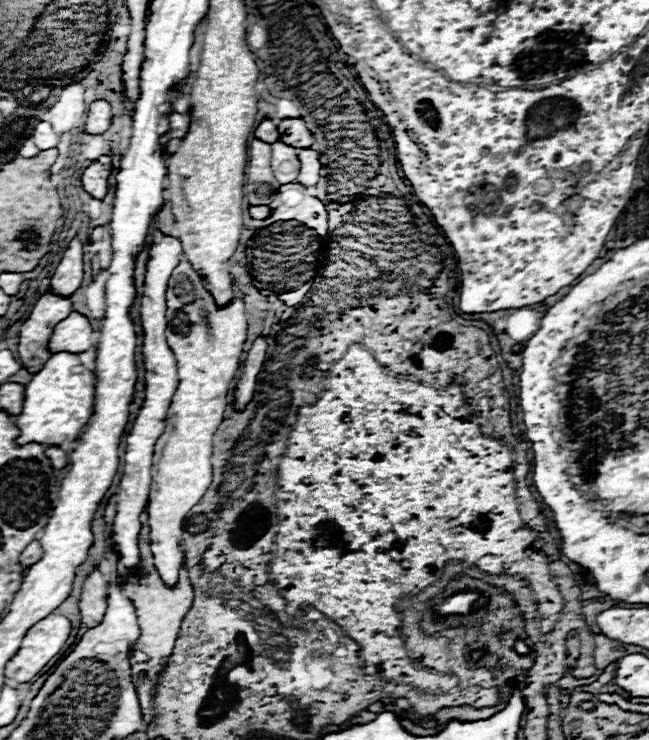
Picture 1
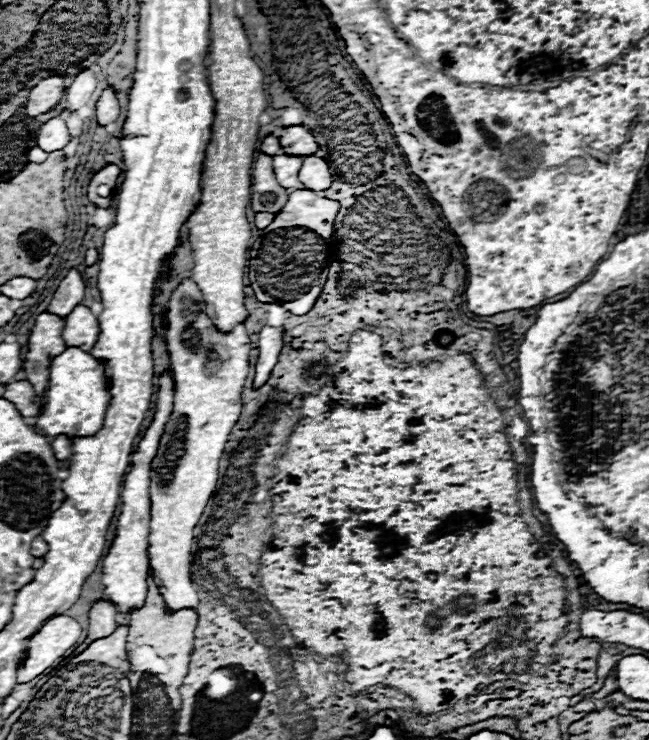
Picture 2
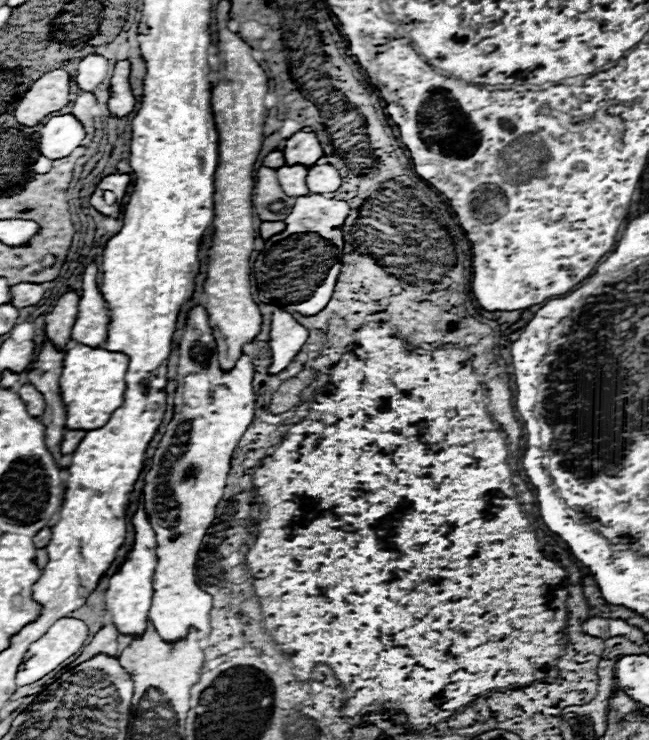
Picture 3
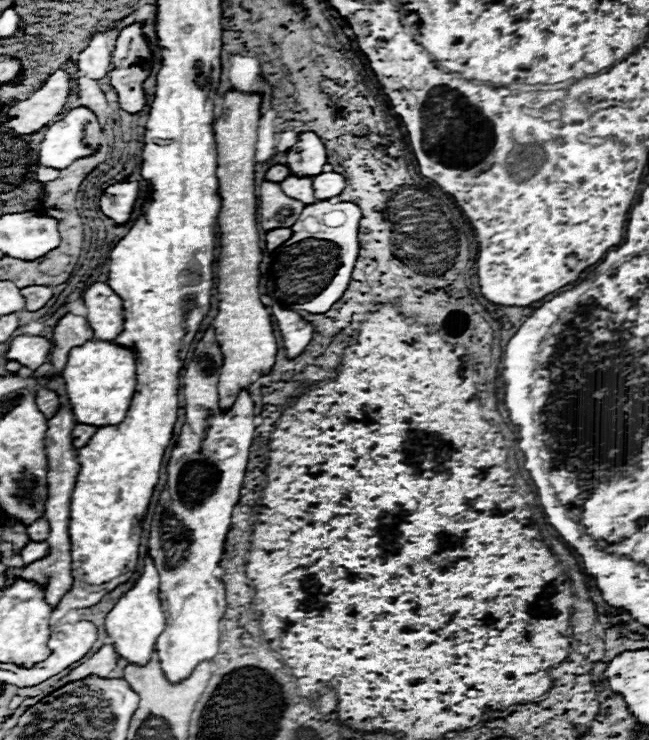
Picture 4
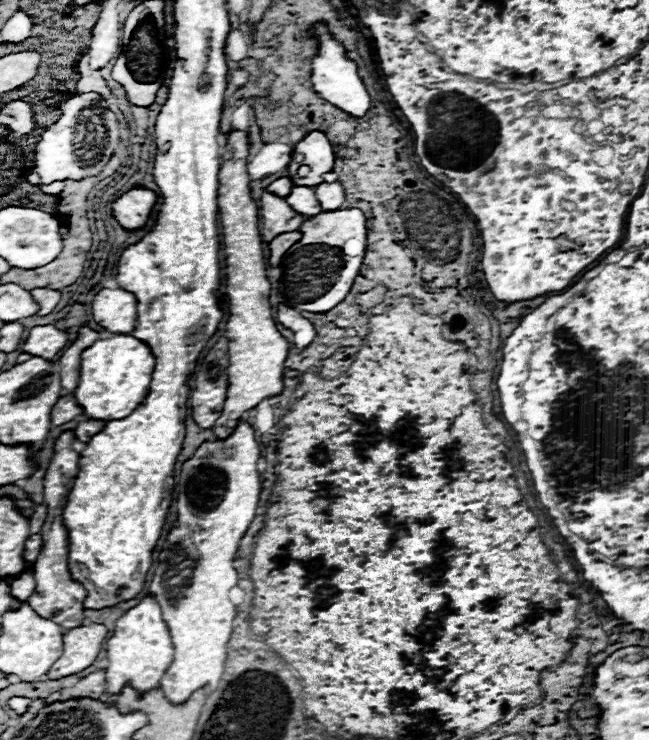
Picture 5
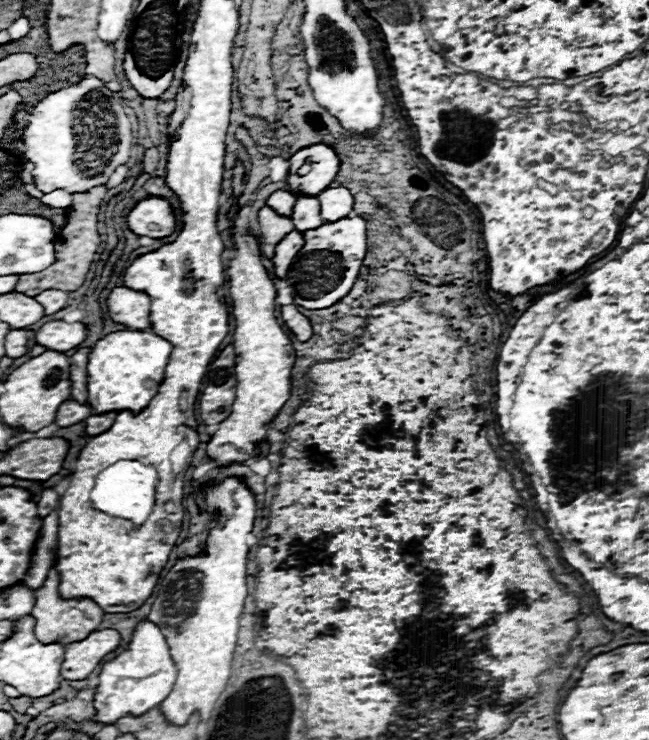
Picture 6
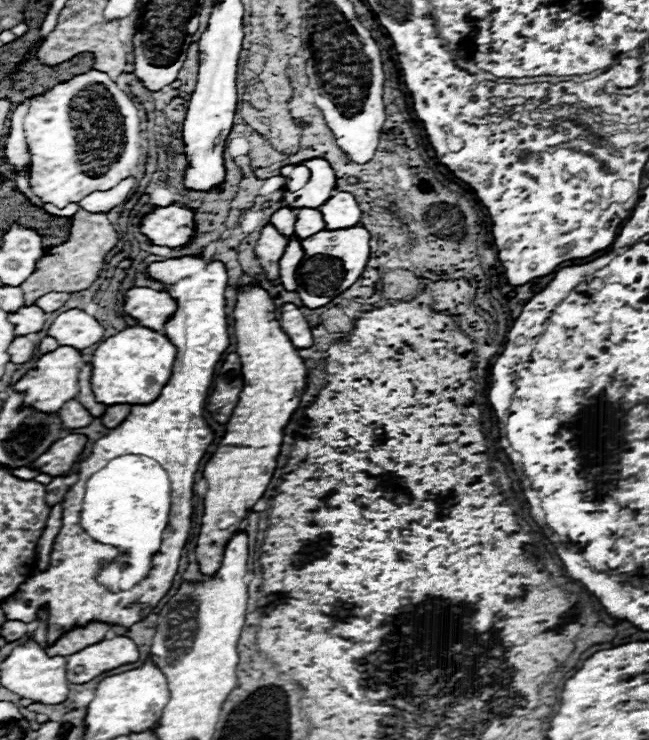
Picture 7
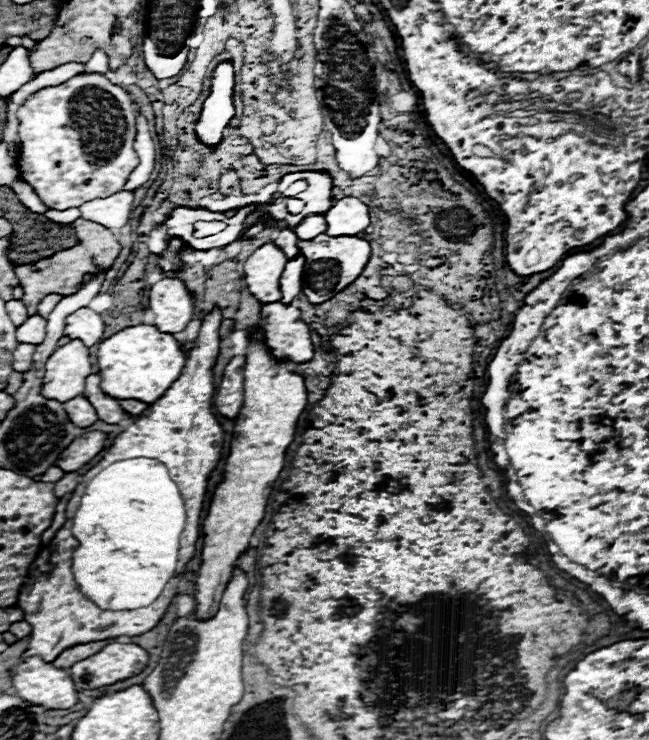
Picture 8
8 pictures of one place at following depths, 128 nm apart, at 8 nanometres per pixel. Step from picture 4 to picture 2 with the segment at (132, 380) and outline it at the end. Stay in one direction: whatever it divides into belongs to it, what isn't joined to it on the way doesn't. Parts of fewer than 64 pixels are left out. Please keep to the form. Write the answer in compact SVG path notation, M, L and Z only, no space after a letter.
M76 346L66 348L56 360L52 360L52 372L48 382L46 398L40 402L42 410L36 420L36 428L46 436L90 436L96 434L106 416L106 408L110 402L110 380L106 378L104 364L98 362L90 352L84 352Z

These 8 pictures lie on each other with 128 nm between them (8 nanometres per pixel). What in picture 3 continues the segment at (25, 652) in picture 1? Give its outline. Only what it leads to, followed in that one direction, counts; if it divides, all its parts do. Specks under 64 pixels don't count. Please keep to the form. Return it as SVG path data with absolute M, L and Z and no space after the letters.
M78 618L56 620L56 624L52 624L52 628L28 648L26 660L16 672L16 686L28 686L56 670L84 646L88 634L88 626Z

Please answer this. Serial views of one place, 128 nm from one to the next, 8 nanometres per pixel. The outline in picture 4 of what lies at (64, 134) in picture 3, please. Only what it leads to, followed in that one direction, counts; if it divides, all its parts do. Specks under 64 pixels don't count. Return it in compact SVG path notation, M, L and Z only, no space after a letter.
M84 106L72 108L60 122L56 122L48 128L44 140L40 142L40 166L64 170L74 160L94 154L98 150L98 146L104 142L102 138L104 138L104 130L98 122L96 114L90 108L84 108Z

